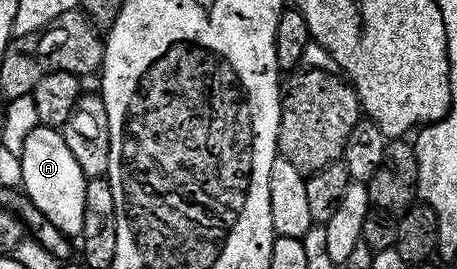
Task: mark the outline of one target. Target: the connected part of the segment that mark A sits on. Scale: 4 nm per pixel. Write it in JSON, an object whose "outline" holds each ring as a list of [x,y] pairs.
{"outline":[[[40,126],[28,134],[20,157],[22,184],[28,200],[39,208],[46,224],[66,238],[81,237],[85,220],[85,192],[88,177],[72,154],[65,135],[59,129]]]}

